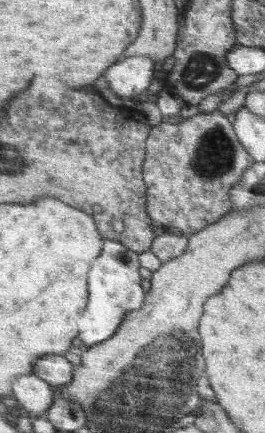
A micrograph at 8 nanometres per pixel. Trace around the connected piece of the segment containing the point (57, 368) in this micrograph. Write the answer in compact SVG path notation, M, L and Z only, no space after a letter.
M62 355L43 356L34 360L33 375L51 386L65 386L74 379L74 365Z

